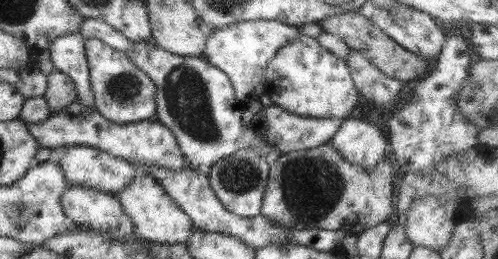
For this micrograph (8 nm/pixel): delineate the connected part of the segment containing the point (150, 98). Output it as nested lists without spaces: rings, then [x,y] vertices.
[[[94,38],[85,39],[85,53],[89,64],[89,79],[94,93],[95,109],[106,120],[114,124],[130,124],[142,120],[155,119],[155,114],[157,113],[157,86],[145,72],[142,72],[137,66],[132,64],[126,53],[114,50],[101,40]]]

